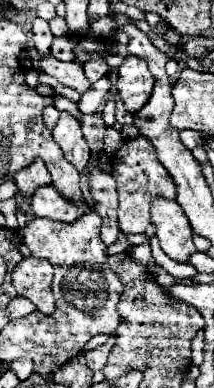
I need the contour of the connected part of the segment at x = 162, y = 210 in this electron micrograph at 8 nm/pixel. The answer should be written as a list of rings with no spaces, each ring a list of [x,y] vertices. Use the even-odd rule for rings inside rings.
[[[156,199],[156,203],[152,203],[152,223],[156,225],[160,247],[170,259],[188,263],[190,257],[198,253],[192,241],[192,227],[176,201]]]

